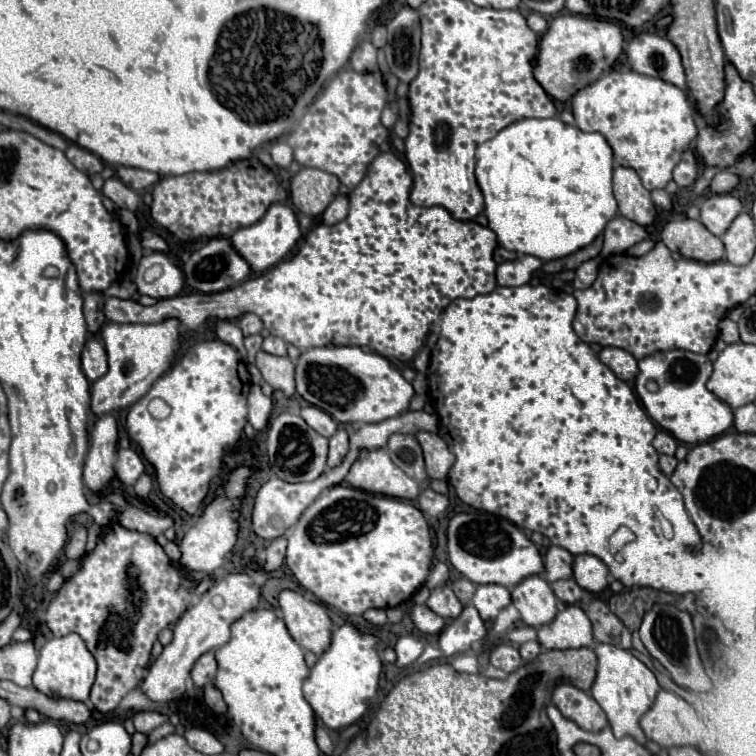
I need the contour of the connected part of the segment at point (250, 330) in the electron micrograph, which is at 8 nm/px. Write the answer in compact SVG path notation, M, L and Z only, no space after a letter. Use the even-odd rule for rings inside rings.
M247 313L239 319L239 327L241 327L243 335L253 335L253 333L261 333L263 321L255 313Z

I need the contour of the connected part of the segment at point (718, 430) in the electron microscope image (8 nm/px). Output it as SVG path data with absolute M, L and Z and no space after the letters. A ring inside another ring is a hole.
M605 347L601 349L599 359L607 367L611 367L611 371L615 371L615 375L623 381L631 381L639 373L635 379L635 391L645 411L655 423L659 423L665 431L669 431L675 439L683 443L695 445L709 441L725 433L733 425L733 409L705 387L707 379L713 373L713 365L707 355L695 355L691 351L681 351L681 349L661 351L647 359L641 359L637 367L637 359L629 351L617 347ZM647 381L655 381L659 389L655 393L647 391Z

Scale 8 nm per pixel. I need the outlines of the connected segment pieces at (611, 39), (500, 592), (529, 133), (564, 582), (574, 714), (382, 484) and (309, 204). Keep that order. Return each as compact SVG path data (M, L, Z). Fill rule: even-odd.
M557 15L539 43L535 79L559 101L567 101L575 91L587 87L607 71L623 51L623 31L613 21L589 19L583 15Z
M477 585L471 603L475 605L483 621L493 621L497 613L511 603L511 595L503 585Z
M551 117L551 119L521 119L511 123L509 127L505 127L503 131L497 133L497 137L493 137L491 141L485 141L483 145L477 147L477 167L475 167L475 175L477 175L477 183L483 191L485 197L485 217L489 221L489 229L495 231L497 235L497 243L509 251L515 253L523 253L523 255L533 255L539 257L543 261L551 261L551 259L559 259L565 257L569 253L575 253L577 249L589 245L603 229L605 225L613 219L613 215L617 215L617 201L613 197L611 191L611 175L613 175L613 151L607 143L607 139L599 133L583 133L577 127L565 125L561 119Z
M561 579L561 581L555 581L551 583L551 589L555 593L555 597L565 603L565 605L573 605L579 601L583 589L575 583L575 579Z
M557 685L553 691L553 705L557 705L563 717L575 721L585 731L601 731L607 727L607 715L599 703L575 685Z
M385 449L361 451L345 481L355 489L397 499L417 499L419 495L417 481L401 471Z
M303 167L299 173L291 177L289 193L293 205L309 215L309 217L319 217L325 207L337 197L339 193L339 179L335 175L329 175L319 169Z

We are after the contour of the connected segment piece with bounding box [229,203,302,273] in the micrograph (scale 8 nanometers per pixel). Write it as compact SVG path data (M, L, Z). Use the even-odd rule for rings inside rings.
M275 203L269 207L269 211L259 223L235 231L229 241L231 241L231 247L249 263L253 273L263 273L290 253L301 237L302 232L293 209L287 207L287 203Z

